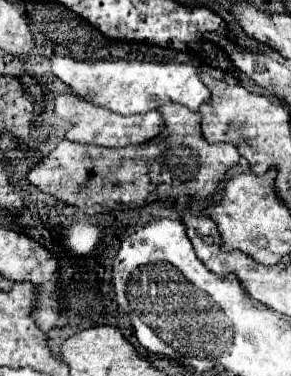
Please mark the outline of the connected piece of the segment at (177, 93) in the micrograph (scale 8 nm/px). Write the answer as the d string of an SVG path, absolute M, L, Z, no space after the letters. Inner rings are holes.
M53 57L53 73L67 83L79 97L101 105L113 113L135 115L163 107L165 103L181 103L191 111L199 111L201 103L209 101L209 89L199 79L199 71L185 63L145 63L145 61L75 61L71 57Z

